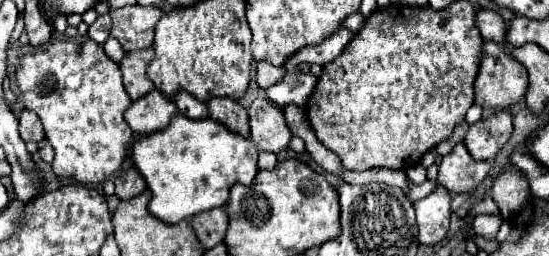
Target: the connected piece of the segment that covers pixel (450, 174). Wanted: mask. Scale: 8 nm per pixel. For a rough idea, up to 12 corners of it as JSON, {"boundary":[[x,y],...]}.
{"boundary":[[464,143],[442,157],[438,183],[472,191],[490,171]]}

